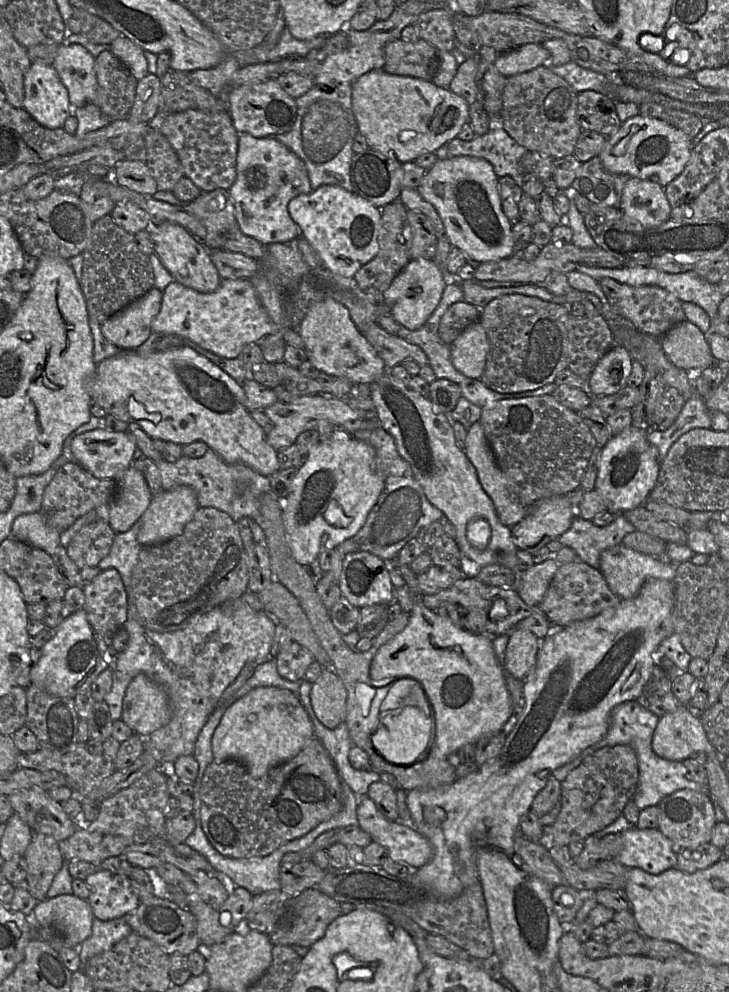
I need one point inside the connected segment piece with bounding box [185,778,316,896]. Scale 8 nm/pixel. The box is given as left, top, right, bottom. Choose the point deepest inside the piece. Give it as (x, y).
(257, 875)

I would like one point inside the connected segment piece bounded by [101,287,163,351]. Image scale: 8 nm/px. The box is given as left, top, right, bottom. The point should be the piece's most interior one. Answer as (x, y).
(128, 329)

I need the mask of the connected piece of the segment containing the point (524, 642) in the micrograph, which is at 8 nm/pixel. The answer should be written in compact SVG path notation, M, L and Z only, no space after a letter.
M514 627L506 647L505 668L513 677L524 681L536 664L539 649L540 640L534 633Z

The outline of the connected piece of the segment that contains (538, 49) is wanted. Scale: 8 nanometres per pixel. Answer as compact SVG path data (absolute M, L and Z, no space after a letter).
M525 44L498 54L493 65L506 78L547 65L550 53L541 44Z

